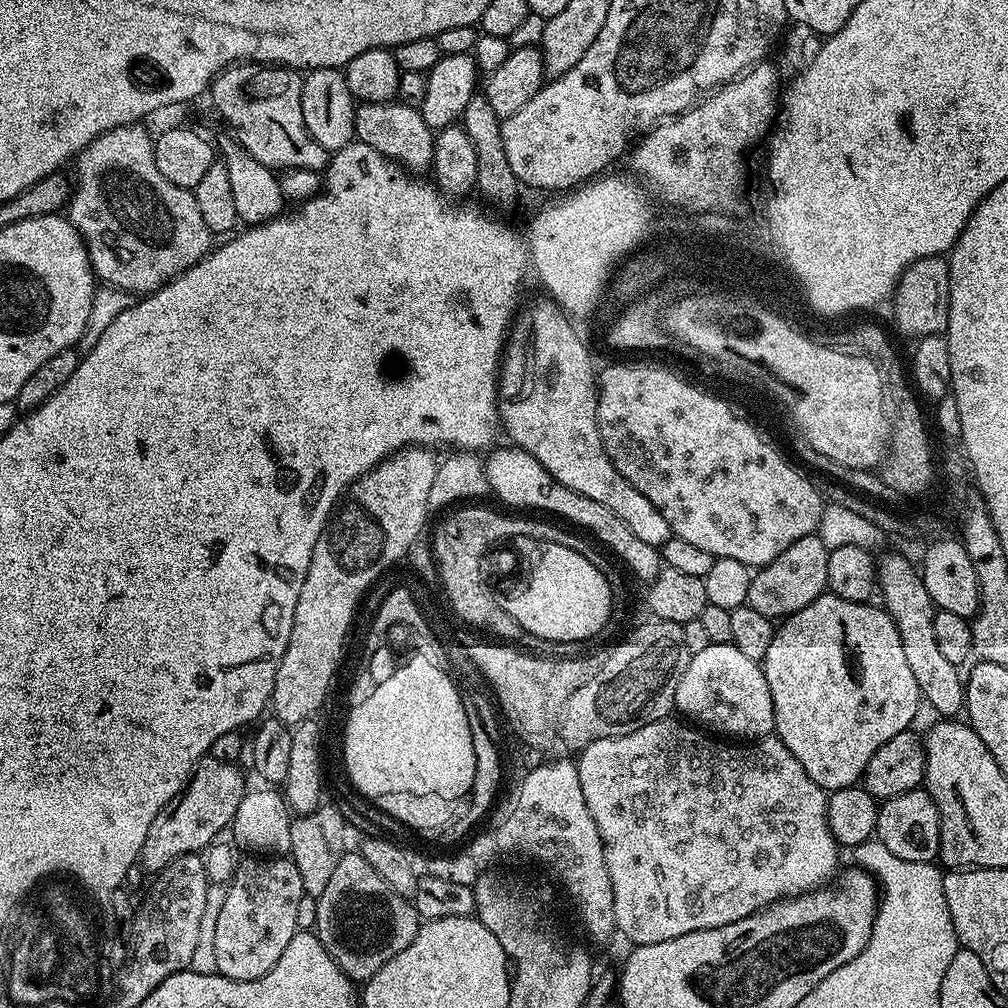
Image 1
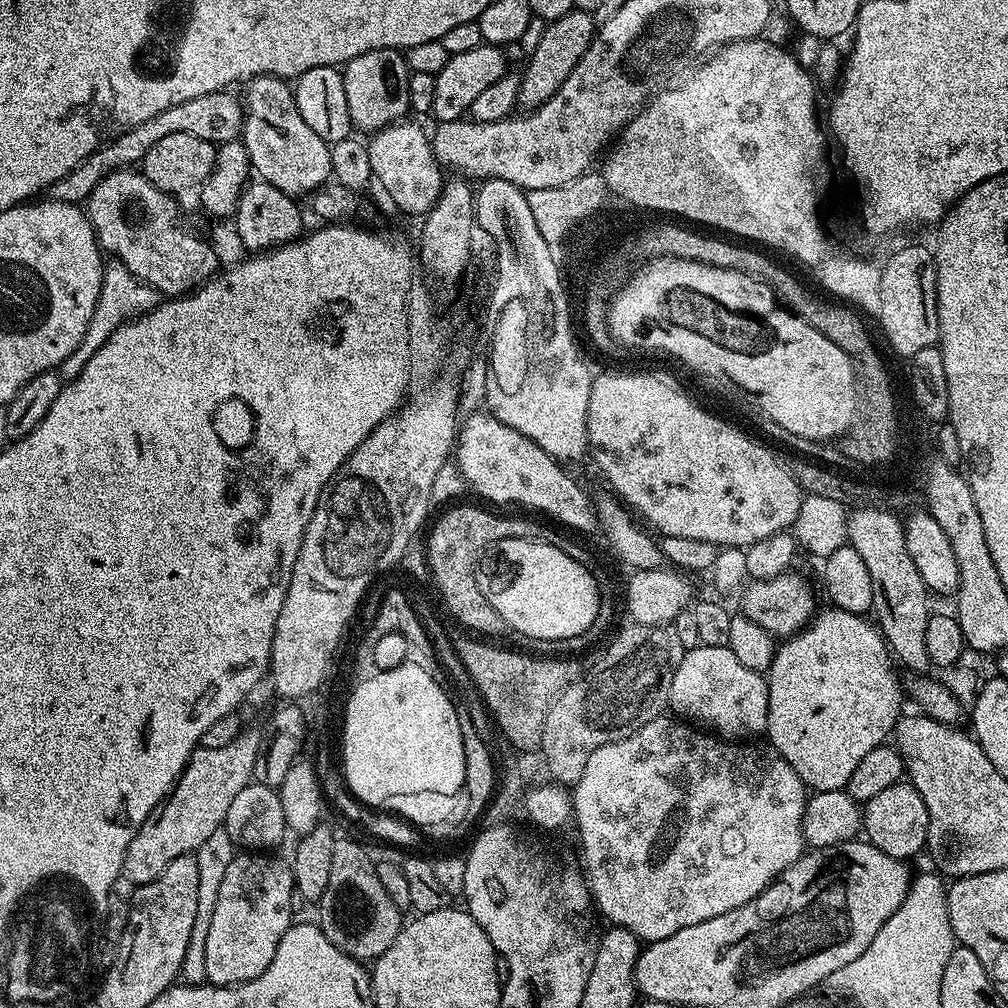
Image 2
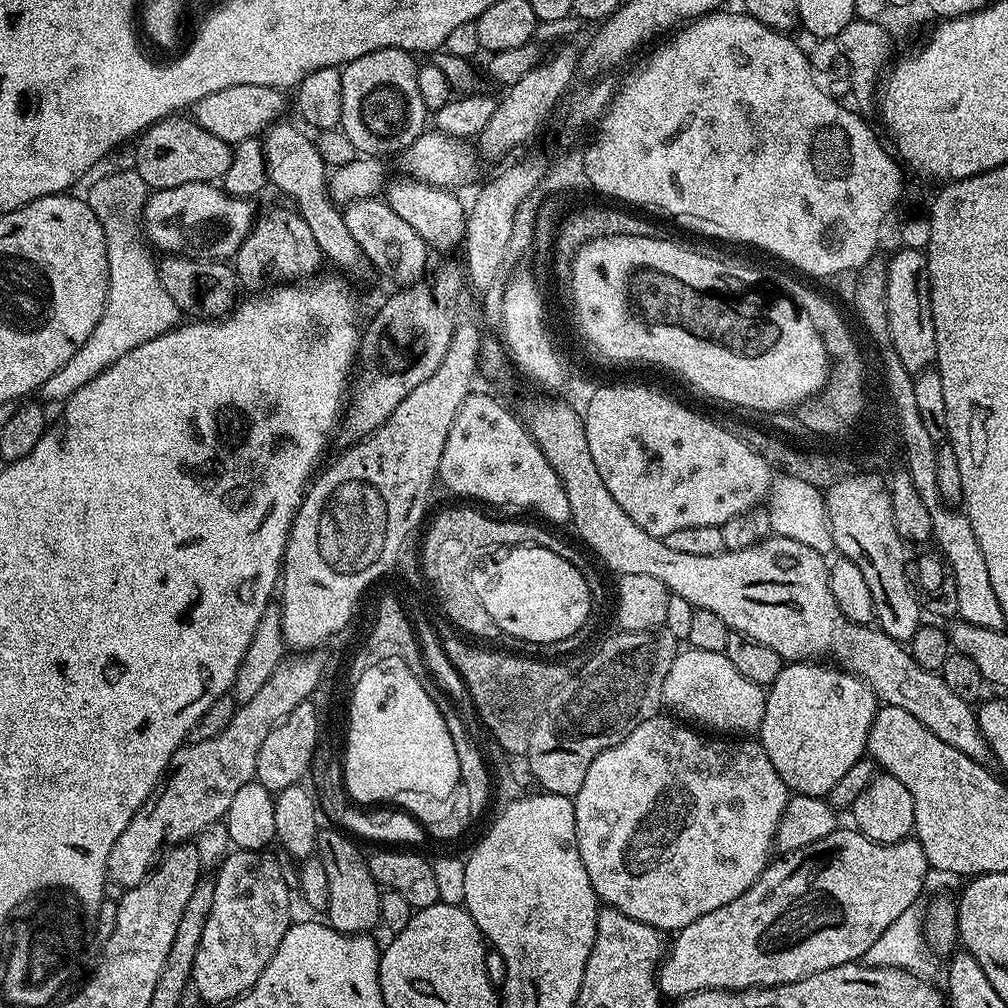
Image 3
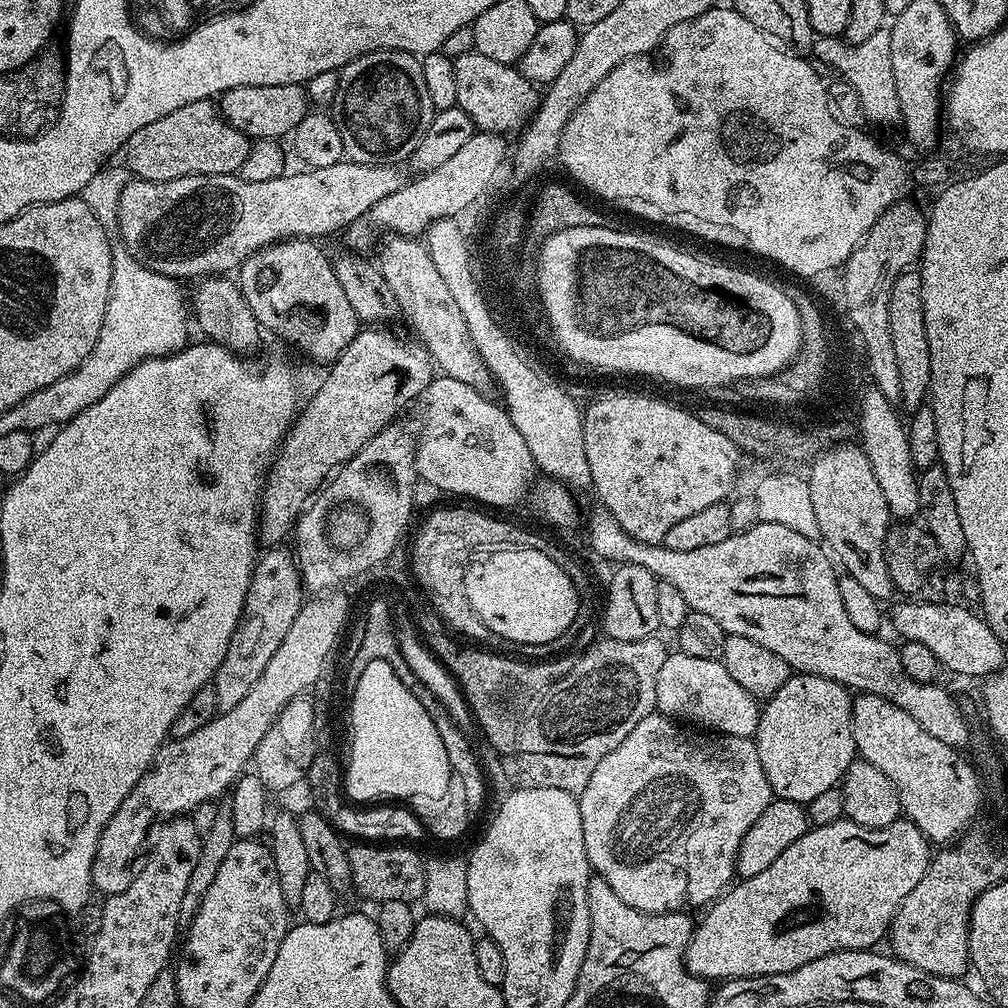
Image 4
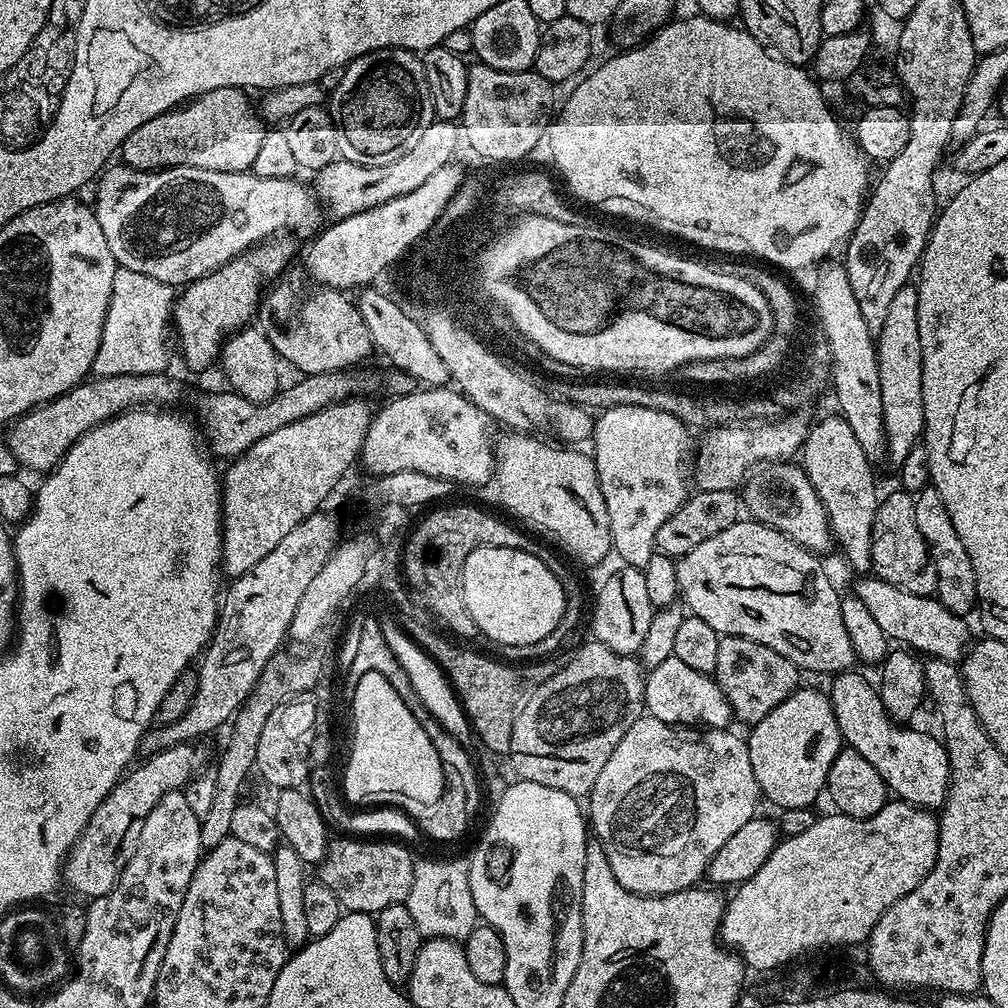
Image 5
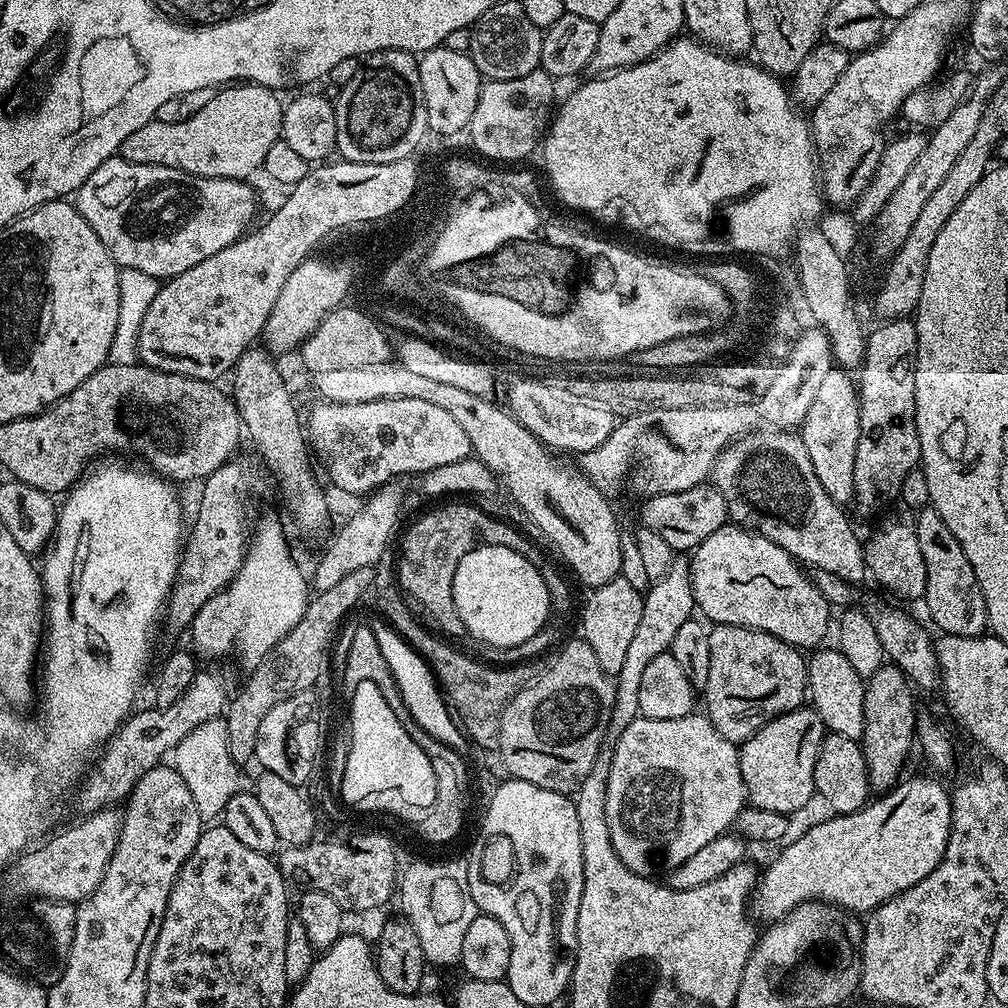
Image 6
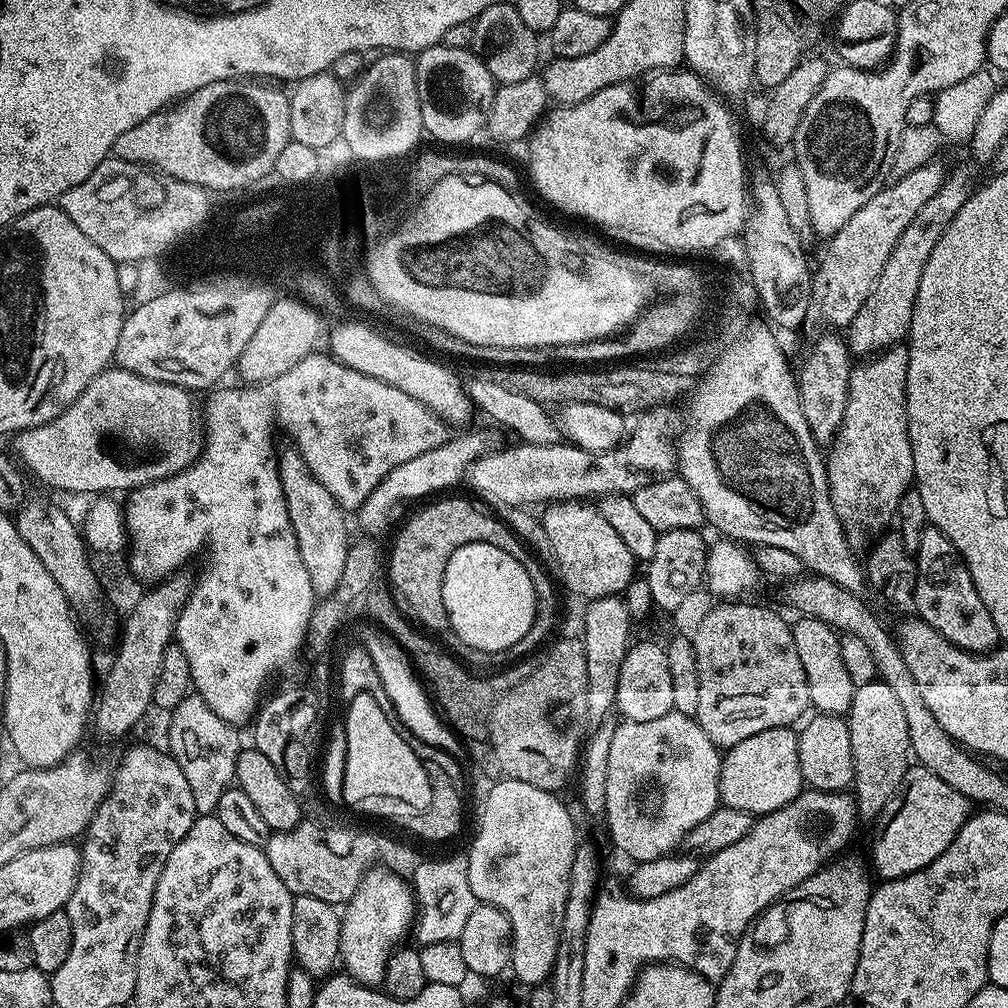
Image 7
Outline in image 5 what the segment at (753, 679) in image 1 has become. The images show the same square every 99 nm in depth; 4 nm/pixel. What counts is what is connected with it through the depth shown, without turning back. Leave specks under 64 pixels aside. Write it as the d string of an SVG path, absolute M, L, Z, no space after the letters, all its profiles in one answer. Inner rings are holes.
M671 656L647 673L644 682L644 707L647 715L667 724L727 729L733 723L732 707L709 673L693 670L678 657Z

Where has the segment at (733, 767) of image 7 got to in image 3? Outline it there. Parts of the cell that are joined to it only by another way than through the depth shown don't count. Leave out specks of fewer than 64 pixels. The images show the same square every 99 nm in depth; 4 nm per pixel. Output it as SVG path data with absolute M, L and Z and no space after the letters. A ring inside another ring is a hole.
M788 662L764 697L764 717L758 743L766 750L782 782L786 782L793 793L827 797L829 790L842 779L846 770L850 770L850 766L865 755L877 707L878 701L870 686L851 672L824 662Z

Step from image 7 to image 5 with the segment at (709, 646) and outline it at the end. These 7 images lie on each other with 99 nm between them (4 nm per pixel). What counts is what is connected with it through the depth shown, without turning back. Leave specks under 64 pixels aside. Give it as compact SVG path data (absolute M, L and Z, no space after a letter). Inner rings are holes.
M721 636L718 642L718 666L714 673L717 686L730 702L733 717L741 720L745 726L756 724L774 706L786 702L790 694L795 692L801 683L801 669L794 662L782 658L778 650L770 650L770 646L762 646L758 642L750 642L750 638L737 636Z

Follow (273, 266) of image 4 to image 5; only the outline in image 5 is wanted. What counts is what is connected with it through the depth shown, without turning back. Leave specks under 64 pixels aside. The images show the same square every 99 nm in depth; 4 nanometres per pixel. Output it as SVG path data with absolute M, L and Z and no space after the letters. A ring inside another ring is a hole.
M284 282L263 297L258 313L259 327L270 338L281 358L297 368L297 373L313 376L323 372L342 372L355 369L374 349L370 330L362 322L357 301L338 288L317 287L305 302L296 288L287 288Z

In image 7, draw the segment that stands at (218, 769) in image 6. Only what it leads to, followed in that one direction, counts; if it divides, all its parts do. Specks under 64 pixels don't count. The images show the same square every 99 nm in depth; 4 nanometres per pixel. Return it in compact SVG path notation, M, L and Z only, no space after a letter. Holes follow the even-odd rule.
M190 694L177 706L171 709L172 721L168 724L167 751L182 766L182 774L186 774L186 783L190 785L190 794L194 794L194 806L197 813L215 813L225 791L233 787L236 778L236 758L242 751L240 736L233 725L228 724L201 696Z

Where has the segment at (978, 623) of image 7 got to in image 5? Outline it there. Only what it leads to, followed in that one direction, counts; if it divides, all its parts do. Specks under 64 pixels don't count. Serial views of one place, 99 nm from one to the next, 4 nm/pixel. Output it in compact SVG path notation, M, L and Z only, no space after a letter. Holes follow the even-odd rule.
M931 486L915 493L914 523L922 538L926 538L926 546L930 550L930 558L934 562L934 570L938 574L938 586L935 599L939 600L946 610L967 617L968 611L977 607L976 575L970 562L970 554L966 554L966 546L962 546L962 538L958 538L958 530L954 530L954 522L950 522L950 512L946 510L946 502L942 502L942 494Z

